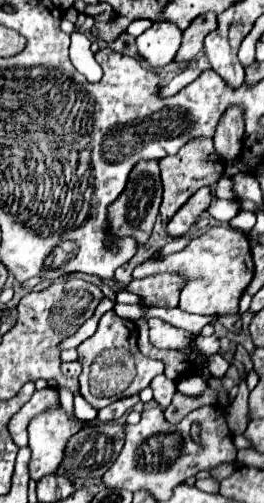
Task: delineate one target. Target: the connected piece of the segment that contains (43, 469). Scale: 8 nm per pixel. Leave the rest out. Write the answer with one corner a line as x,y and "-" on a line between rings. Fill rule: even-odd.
61,406
45,412
47,414
37,414
37,418
33,418
33,422
27,426
27,446
31,450
29,476
35,482
59,468
69,438
81,430
81,422
71,418

